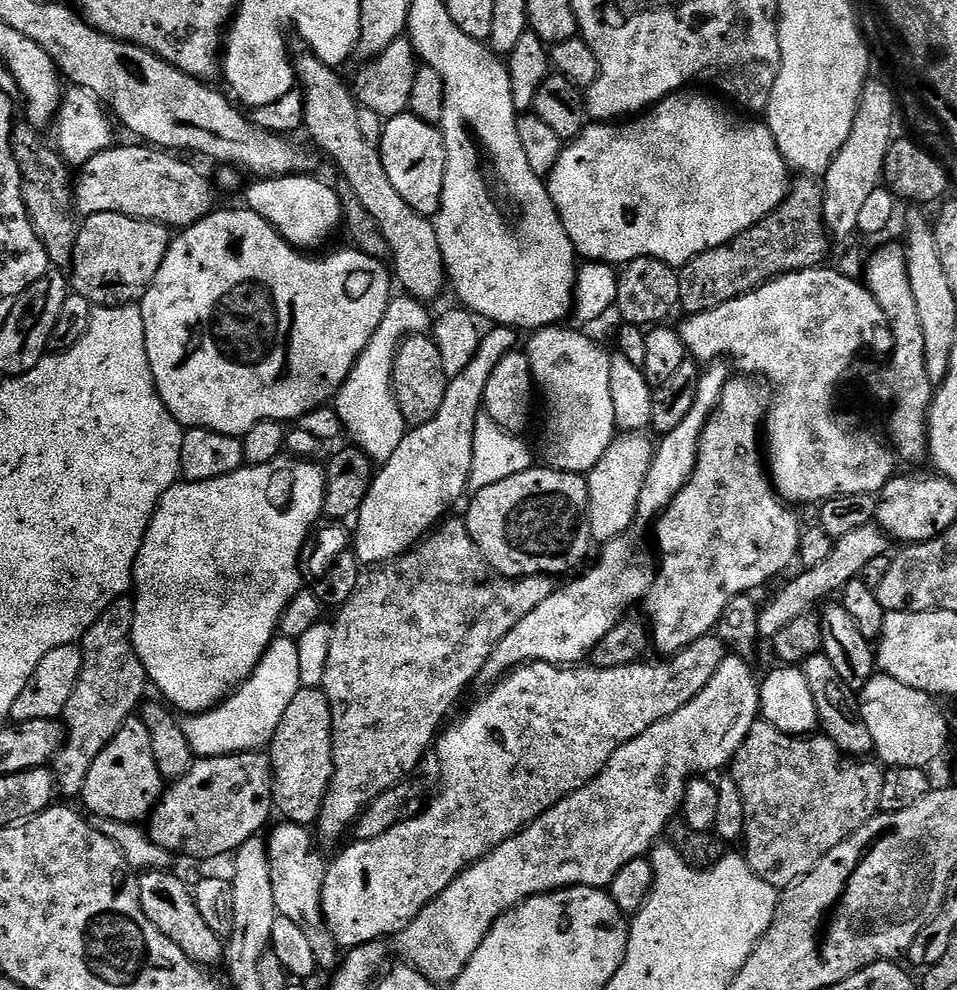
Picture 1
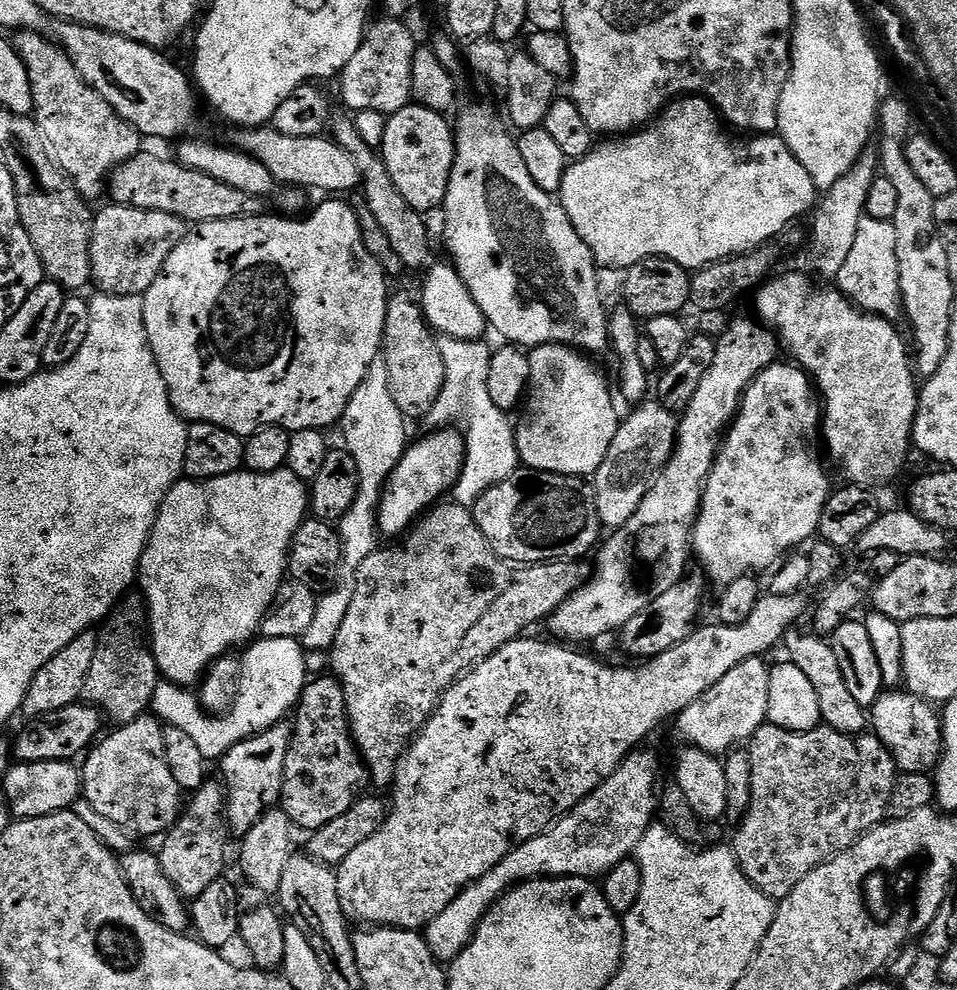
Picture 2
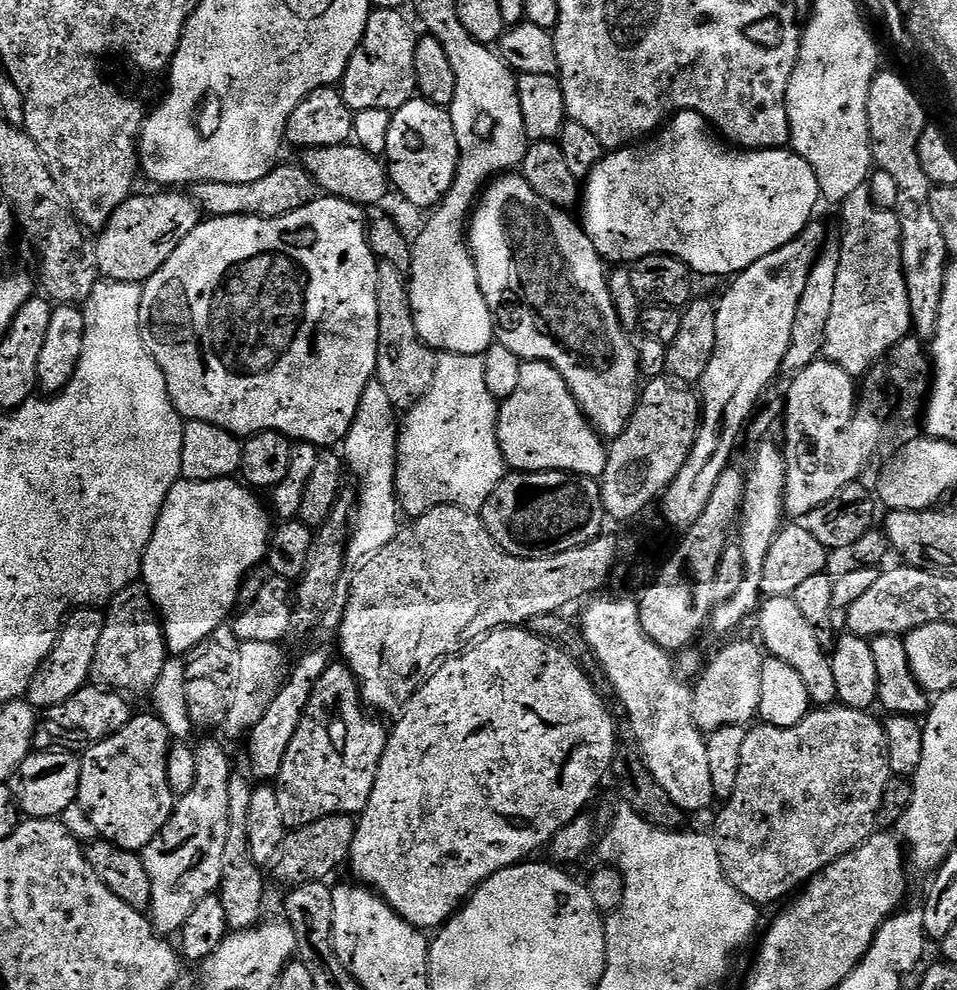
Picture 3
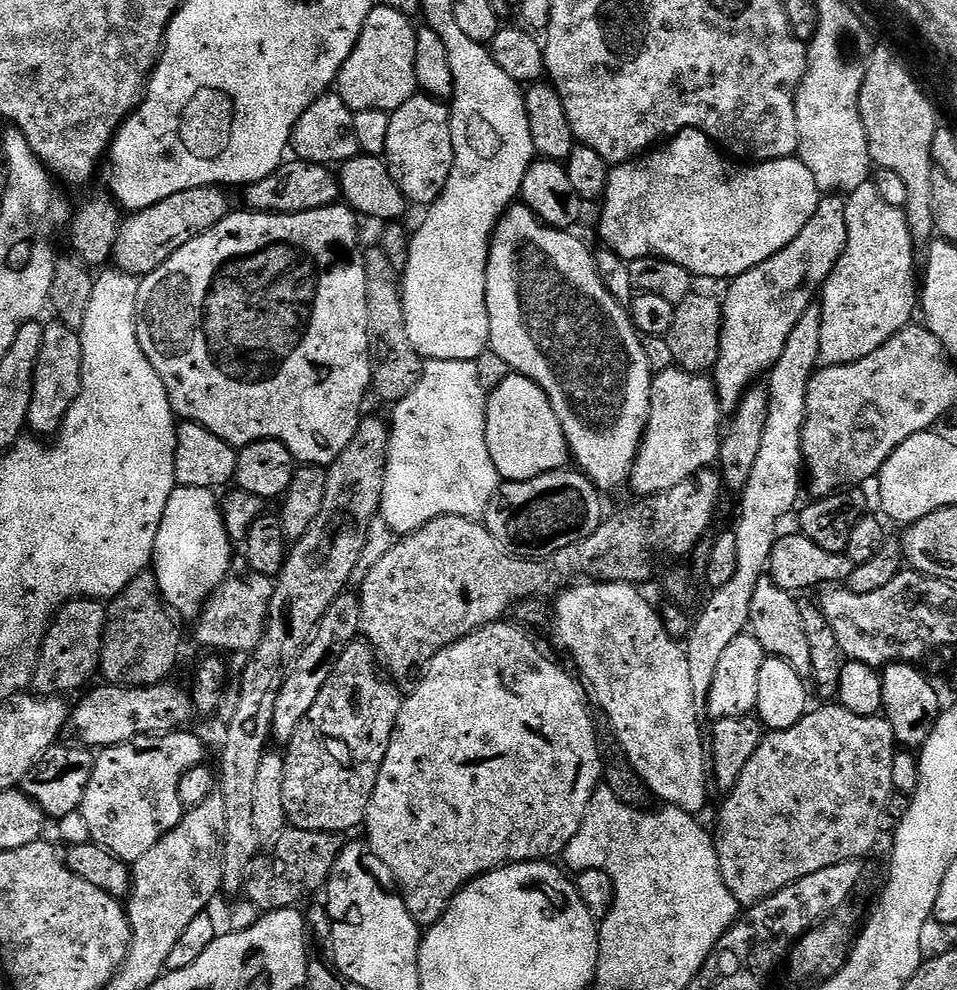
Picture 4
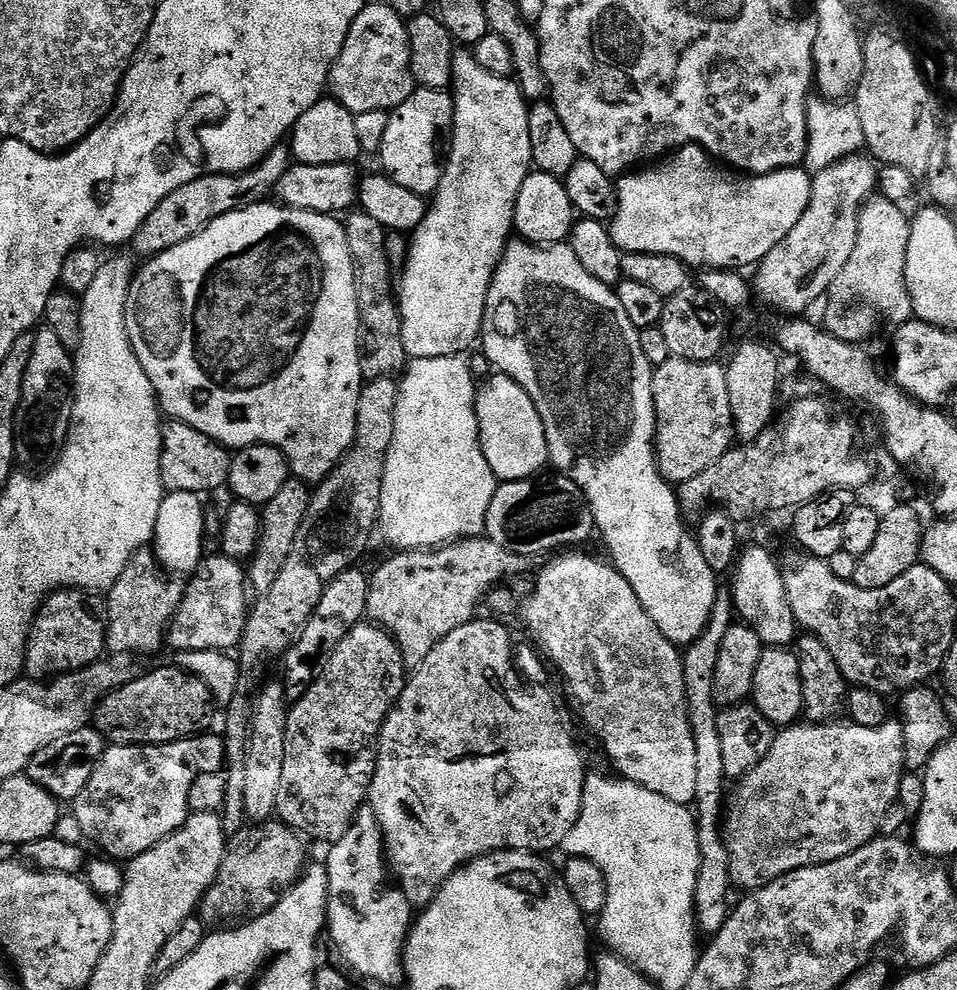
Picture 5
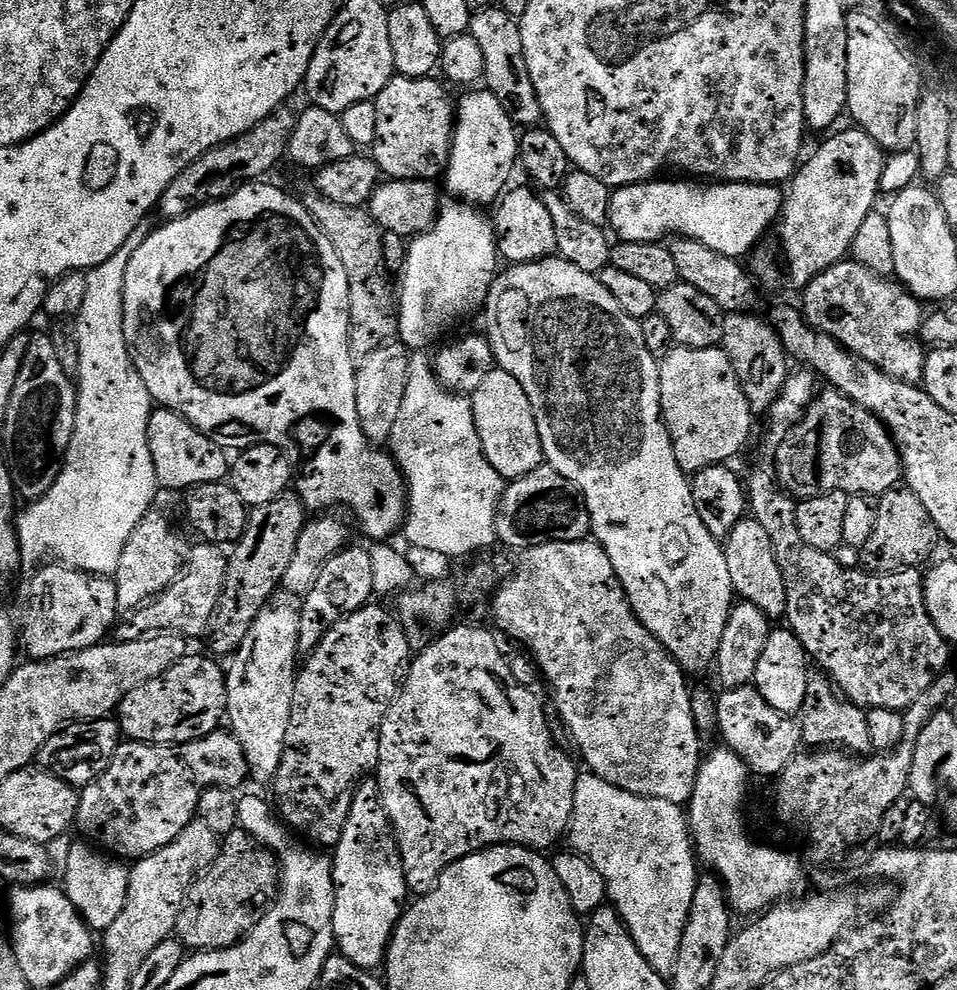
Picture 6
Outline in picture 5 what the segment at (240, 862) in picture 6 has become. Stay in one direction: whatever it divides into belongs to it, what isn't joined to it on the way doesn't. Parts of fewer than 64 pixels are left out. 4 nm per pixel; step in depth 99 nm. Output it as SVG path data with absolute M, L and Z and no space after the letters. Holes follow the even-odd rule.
M264 822L259 826L246 826L242 831L235 833L228 841L228 850L218 870L218 878L214 878L210 890L200 902L199 919L208 926L223 925L223 920L247 922L278 906L283 896L299 882L309 863L310 857L303 843L305 844L305 841L283 822Z

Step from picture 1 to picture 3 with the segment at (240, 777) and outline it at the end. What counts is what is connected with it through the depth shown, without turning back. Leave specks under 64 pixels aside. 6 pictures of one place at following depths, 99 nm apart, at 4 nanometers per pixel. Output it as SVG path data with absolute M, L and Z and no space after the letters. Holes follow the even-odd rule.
M312 648L296 665L291 665L290 675L280 685L280 693L270 702L270 706L262 718L250 731L248 741L248 760L252 763L250 772L257 781L272 782L282 770L282 758L286 758L286 750L290 750L290 742L298 730L298 722L302 722L302 714L310 702L312 686L326 674L326 670L334 662L334 652L328 648Z

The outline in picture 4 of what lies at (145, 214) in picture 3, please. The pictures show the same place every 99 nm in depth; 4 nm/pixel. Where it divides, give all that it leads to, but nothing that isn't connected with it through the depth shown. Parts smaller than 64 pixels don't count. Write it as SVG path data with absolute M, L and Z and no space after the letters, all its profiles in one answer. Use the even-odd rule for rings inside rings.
M220 186L182 190L182 194L170 194L170 198L146 210L131 213L118 230L111 263L119 271L137 278L158 270L158 266L162 266L162 262L166 262L166 258L170 258L179 248L186 246L186 242L218 226L218 222L230 215L234 205L224 192L227 191Z

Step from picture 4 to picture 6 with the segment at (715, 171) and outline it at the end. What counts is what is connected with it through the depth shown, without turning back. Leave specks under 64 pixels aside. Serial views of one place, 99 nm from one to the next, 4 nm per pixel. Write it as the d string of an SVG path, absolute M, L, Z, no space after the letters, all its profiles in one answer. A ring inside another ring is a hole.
M653 178L643 184L631 184L628 188L618 188L612 192L612 201L610 201L610 210L608 211L608 224L610 225L611 231L617 232L617 237L620 240L625 240L626 242L650 242L655 244L657 242L663 241L665 238L663 236L668 236L672 238L687 238L693 240L694 242L700 242L702 246L710 246L710 250L714 250L718 254L726 254L727 256L735 256L737 258L744 258L749 255L757 247L756 244L764 235L768 232L768 227L772 223L775 225L777 221L781 219L782 209L784 206L784 201L786 199L785 193L781 191L779 187L773 186L771 184L729 184L727 182L689 182L684 178L676 178L680 180L660 180L661 178Z

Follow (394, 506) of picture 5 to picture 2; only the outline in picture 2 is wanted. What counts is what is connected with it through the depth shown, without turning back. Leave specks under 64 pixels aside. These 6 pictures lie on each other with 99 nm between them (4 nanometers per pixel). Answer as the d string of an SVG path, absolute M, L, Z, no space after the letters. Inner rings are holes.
M440 336L437 339L436 349L438 354L442 354L444 363L444 385L426 417L433 429L447 429L449 426L462 429L465 442L464 468L454 487L454 500L465 506L475 504L482 494L486 494L486 490L515 476L521 467L513 421L507 420L509 417L506 412L499 409L487 393L487 374L494 352L484 343L483 339L459 340L453 336Z

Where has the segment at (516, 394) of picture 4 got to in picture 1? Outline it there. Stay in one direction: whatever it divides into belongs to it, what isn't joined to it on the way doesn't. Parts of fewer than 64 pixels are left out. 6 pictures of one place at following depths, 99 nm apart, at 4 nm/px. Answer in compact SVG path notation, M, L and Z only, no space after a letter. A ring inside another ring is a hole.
M568 326L539 329L526 348L535 387L544 391L548 403L540 452L547 467L587 474L618 435L610 398L610 356L590 337L564 327Z

